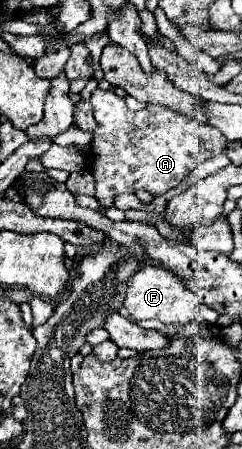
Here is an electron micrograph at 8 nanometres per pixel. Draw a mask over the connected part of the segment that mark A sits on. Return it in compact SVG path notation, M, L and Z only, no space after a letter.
M94 89L90 105L98 127L94 129L92 153L86 157L86 163L92 167L96 185L94 197L102 207L112 207L116 195L136 193L138 189L162 195L176 187L200 163L224 153L226 137L216 127L188 121L186 117L160 105L130 111L124 99L110 89Z

